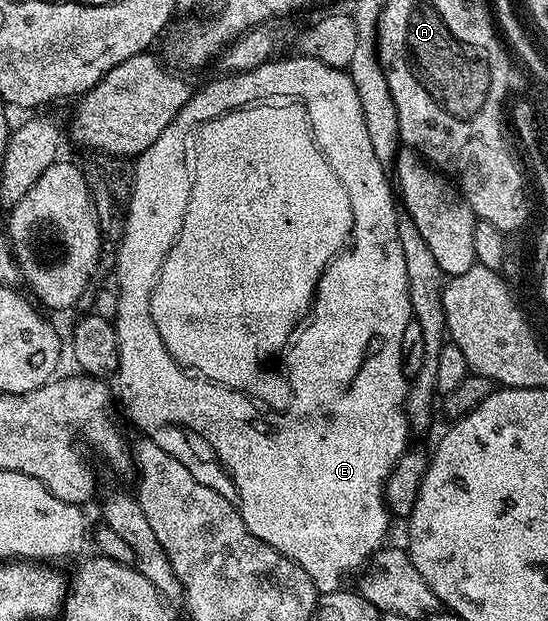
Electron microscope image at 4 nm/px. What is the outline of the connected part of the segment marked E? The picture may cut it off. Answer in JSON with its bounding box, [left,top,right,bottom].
[115,57,413,595]

